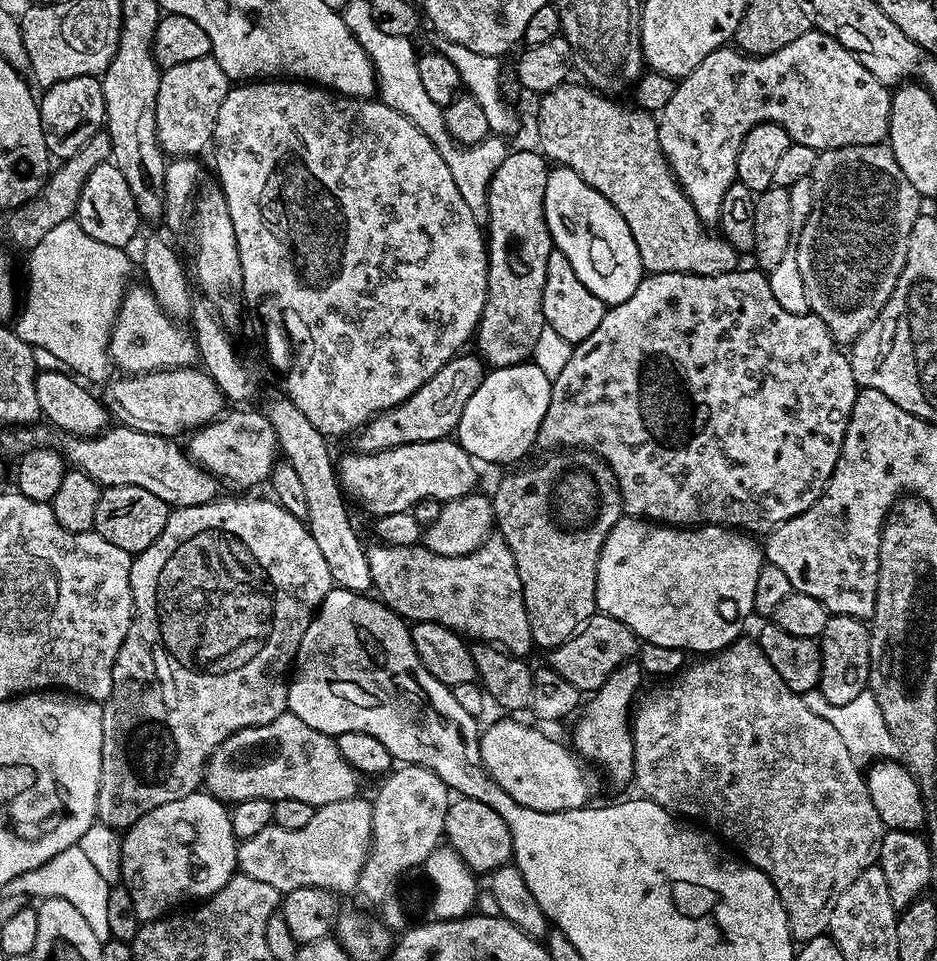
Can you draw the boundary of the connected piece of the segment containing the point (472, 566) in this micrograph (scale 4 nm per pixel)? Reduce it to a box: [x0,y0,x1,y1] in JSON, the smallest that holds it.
[368,538,534,658]

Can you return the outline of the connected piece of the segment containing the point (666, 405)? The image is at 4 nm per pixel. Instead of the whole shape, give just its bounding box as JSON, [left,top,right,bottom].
[535,266,858,534]

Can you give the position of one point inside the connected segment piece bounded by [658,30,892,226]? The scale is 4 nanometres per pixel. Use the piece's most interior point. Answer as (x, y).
(814, 84)

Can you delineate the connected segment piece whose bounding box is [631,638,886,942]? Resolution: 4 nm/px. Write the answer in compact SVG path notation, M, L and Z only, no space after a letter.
M755 639L735 640L732 644L721 648L719 652L705 655L697 660L700 660L697 664L689 663L681 668L675 679L665 683L668 685L661 692L654 693L640 709L639 707L635 709L634 719L631 721L632 745L634 746L632 775L635 787L640 787L639 795L643 799L662 806L673 816L713 828L721 836L719 839L725 845L733 844L747 863L762 874L766 874L766 878L770 878L770 882L776 887L777 894L780 895L780 901L788 915L788 925L793 941L803 942L823 936L830 926L830 914L834 910L834 902L842 898L846 886L850 886L850 882L854 882L854 878L858 878L862 870L873 867L880 858L880 847L886 829L882 818L878 818L878 810L874 810L874 802L870 802L865 773L861 765L846 750L842 736L834 730L834 726L826 722L825 718L814 714L803 702L801 693L790 690L790 686L786 686L786 682L778 678L778 670L770 666L766 654L760 649Z

